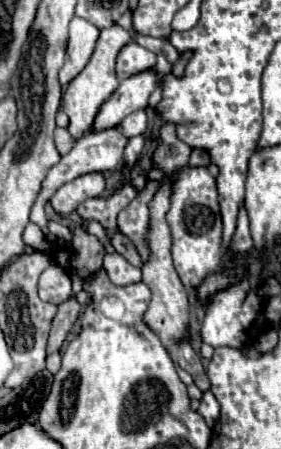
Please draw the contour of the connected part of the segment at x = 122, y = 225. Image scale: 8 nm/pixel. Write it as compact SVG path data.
M147 181L143 191L119 213L119 231L131 239L135 249L139 251L143 263L149 261L149 245L147 245L147 233L151 225L151 215L149 215L149 203L153 201L155 193L159 189L159 181Z

